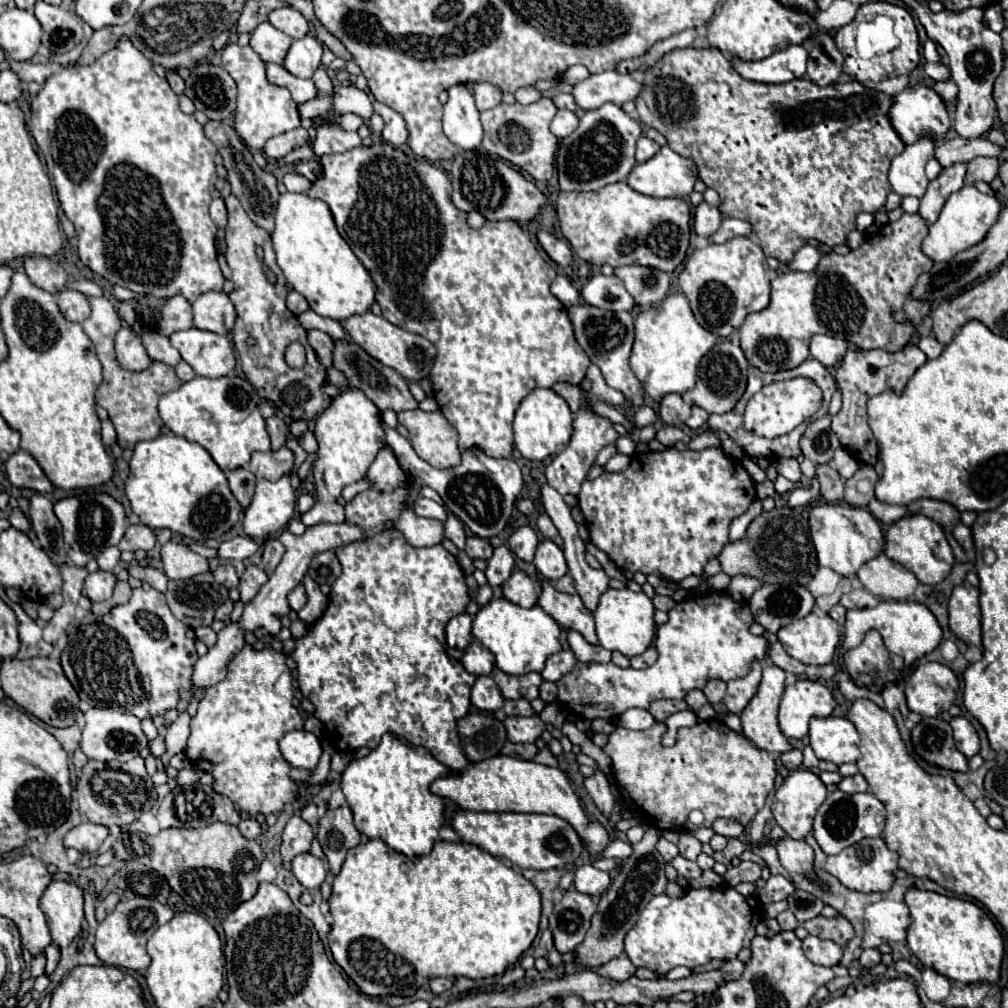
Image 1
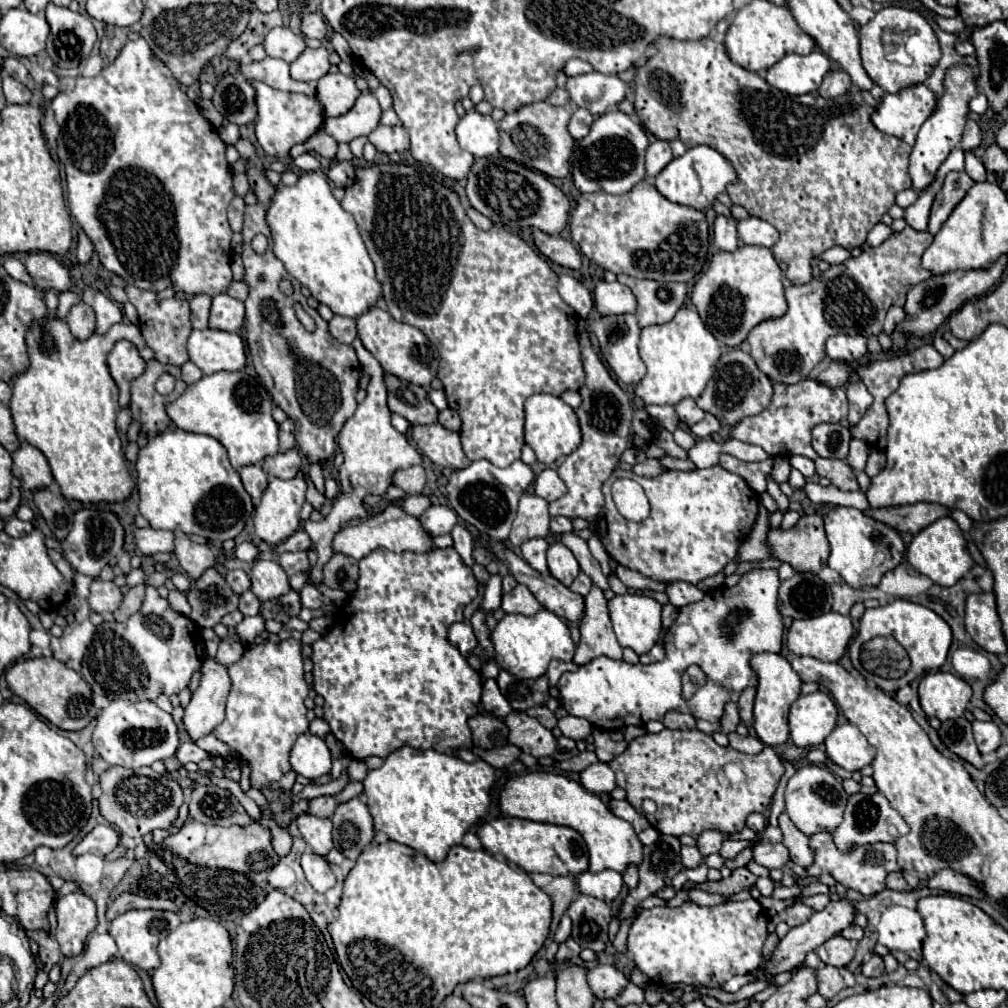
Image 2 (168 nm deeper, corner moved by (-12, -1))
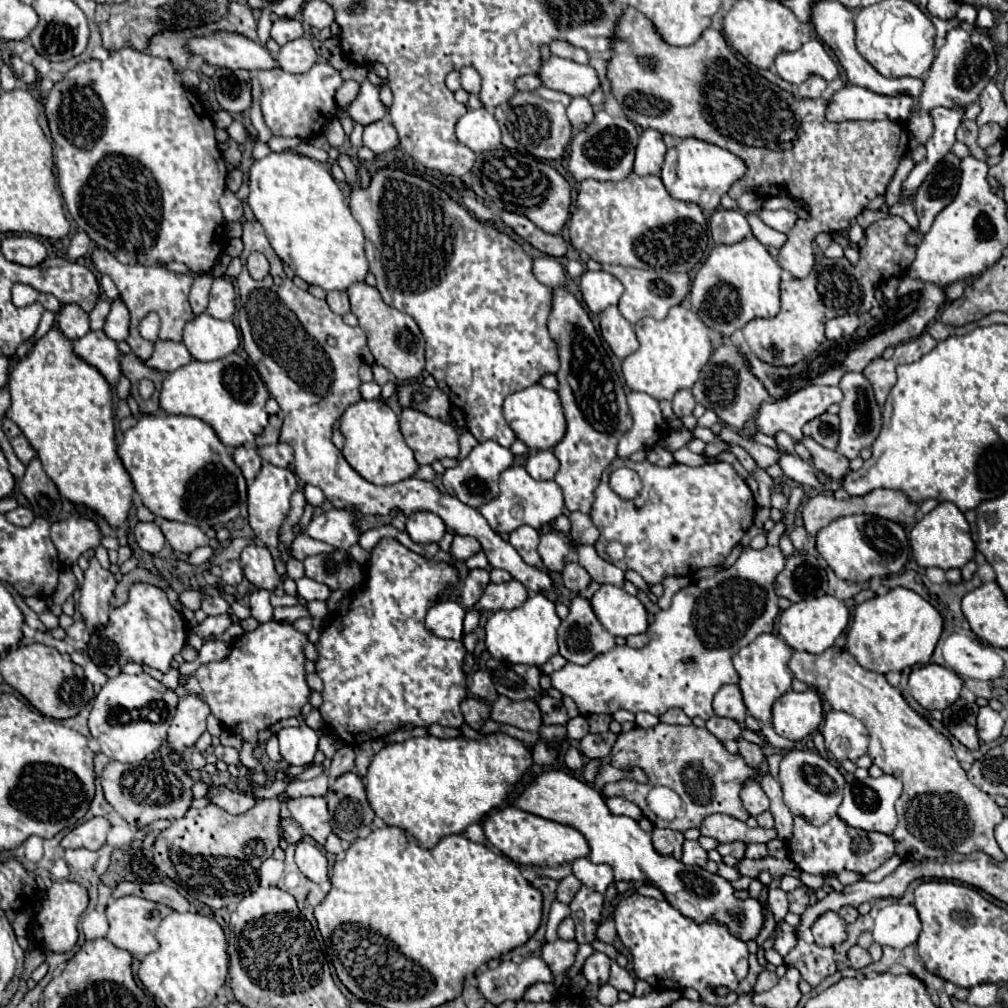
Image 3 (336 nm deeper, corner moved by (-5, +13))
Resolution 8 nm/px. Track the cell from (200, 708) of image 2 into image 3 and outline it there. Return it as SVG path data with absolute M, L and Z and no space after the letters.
M187 695L187 699L181 699L177 705L175 719L167 731L169 749L183 753L189 747L193 747L207 729L209 713L211 709L205 705L205 701L193 695Z

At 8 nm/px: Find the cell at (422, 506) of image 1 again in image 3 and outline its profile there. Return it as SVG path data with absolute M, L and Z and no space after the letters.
M415 513L407 519L407 533L415 543L439 543L445 531L445 523L433 513Z

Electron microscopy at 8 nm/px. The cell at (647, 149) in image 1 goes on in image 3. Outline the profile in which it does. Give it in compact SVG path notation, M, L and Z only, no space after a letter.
M647 129L639 137L637 155L635 155L635 167L633 171L637 175L659 175L665 159L665 143L663 135L659 131Z

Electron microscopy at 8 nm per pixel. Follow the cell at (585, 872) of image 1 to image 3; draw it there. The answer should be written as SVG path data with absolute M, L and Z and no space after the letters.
M587 857L573 861L573 875L589 889L605 893L613 883L613 869L609 865L595 865Z

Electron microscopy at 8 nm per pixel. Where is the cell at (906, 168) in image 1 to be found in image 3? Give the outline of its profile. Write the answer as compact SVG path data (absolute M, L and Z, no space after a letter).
M957 25L947 33L947 43L939 49L929 73L925 75L921 101L913 107L913 117L907 123L913 133L913 139L909 141L911 149L923 145L929 139L929 133L933 133L933 125L929 125L929 113L925 113L925 109L931 109L933 105L953 105L953 101L965 101L965 105L969 105L979 99L987 83L995 81L997 49L989 35L991 29L981 29L977 25Z

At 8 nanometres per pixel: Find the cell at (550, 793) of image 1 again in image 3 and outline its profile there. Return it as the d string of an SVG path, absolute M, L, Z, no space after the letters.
M547 771L541 773L517 799L515 803L519 809L539 815L543 819L567 825L583 833L591 847L589 859L593 863L605 863L613 867L615 881L647 881L649 885L663 891L665 901L679 909L685 917L693 919L695 923L717 921L729 929L731 935L749 943L755 941L763 929L763 913L761 903L747 897L737 899L733 885L723 879L721 875L713 875L703 867L691 867L683 861L675 859L673 855L661 855L655 851L651 843L651 835L645 833L637 821L629 817L611 815L605 799L599 791L591 785L563 773L563 771Z

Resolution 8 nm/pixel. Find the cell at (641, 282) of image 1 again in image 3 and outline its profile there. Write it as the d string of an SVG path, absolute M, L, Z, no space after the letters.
M603 265L603 271L615 275L623 287L625 293L619 299L619 313L635 325L643 317L653 319L665 319L667 311L675 305L681 305L685 297L689 295L689 275L687 273L665 273L665 271L641 271L635 267L621 267L621 265Z

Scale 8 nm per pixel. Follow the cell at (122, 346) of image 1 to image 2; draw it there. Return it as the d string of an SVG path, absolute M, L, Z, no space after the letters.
M120 339L108 355L108 367L119 388L120 409L124 409L130 401L128 383L146 371L146 361L140 357L138 349L128 339Z

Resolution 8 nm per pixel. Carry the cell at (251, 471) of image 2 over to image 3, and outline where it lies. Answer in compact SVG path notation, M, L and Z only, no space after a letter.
M245 445L237 447L233 453L233 459L239 465L239 469L243 471L243 477L247 479L247 483L253 481L253 477L261 471L261 457L259 457L257 449L253 449L253 447L245 447Z

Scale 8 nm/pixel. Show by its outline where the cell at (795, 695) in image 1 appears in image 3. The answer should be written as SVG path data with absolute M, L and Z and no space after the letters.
M809 689L805 693L787 691L773 705L773 727L781 737L801 741L809 737L823 719L821 697Z

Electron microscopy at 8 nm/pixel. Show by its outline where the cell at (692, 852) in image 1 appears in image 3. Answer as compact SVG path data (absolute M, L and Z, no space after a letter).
M709 815L703 825L701 825L701 835L713 837L719 843L733 843L742 841L743 843L769 843L771 839L777 839L775 829L749 829L743 821L737 821L735 817L729 815Z

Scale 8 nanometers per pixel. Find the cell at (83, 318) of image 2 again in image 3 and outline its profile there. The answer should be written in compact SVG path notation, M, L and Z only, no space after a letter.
M63 305L57 317L57 327L67 339L75 341L89 333L89 315L79 305Z

